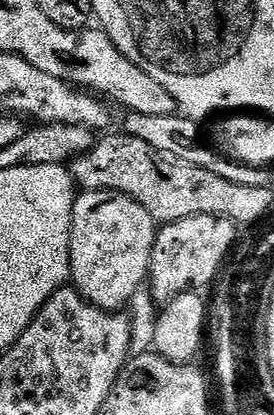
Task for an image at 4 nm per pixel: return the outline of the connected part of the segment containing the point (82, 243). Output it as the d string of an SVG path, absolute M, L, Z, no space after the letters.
M116 191L76 194L71 218L70 282L102 311L122 312L148 282L156 234L155 218L133 197Z

